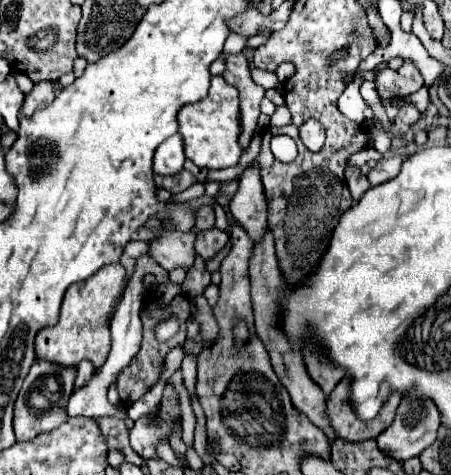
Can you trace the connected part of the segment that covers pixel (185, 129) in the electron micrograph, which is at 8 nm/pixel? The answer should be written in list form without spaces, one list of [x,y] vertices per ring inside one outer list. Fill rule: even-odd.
[[[222,76],[212,78],[210,92],[204,100],[196,104],[188,104],[178,112],[180,134],[184,138],[184,152],[196,166],[208,170],[222,170],[228,166],[236,166],[242,156],[242,146],[238,144],[238,136],[242,132],[240,126],[240,100],[238,92],[226,84]]]

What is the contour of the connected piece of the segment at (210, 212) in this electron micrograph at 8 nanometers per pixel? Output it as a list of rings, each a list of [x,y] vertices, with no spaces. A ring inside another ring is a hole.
[[[208,204],[208,206],[202,206],[200,212],[198,212],[198,226],[196,226],[196,232],[214,228],[214,220],[216,220],[216,216],[214,216],[214,208],[212,208],[210,204]]]

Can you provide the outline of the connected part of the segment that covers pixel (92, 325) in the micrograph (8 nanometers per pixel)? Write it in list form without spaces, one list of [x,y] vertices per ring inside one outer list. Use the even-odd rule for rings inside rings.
[[[122,264],[104,266],[96,274],[92,274],[86,282],[72,284],[66,290],[58,324],[38,332],[36,356],[66,366],[76,366],[82,360],[90,360],[94,362],[96,368],[100,368],[110,352],[110,318],[124,288],[126,288],[126,268]]]

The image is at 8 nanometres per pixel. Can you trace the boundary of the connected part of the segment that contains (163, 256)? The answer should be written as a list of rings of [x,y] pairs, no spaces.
[[[168,232],[160,236],[156,242],[152,242],[152,256],[158,260],[158,264],[166,270],[172,268],[186,268],[190,270],[196,260],[196,250],[194,250],[194,240],[196,234],[180,234],[180,232]]]

